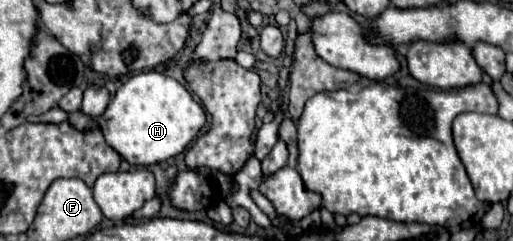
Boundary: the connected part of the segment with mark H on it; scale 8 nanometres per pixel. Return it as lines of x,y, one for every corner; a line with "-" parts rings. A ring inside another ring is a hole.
146,71
132,75
112,97
106,111
100,117
84,117
74,121
80,131
100,129
106,143
118,151
130,165
154,165
166,161
186,149
186,145
200,133
206,123
204,109
176,79
158,71

